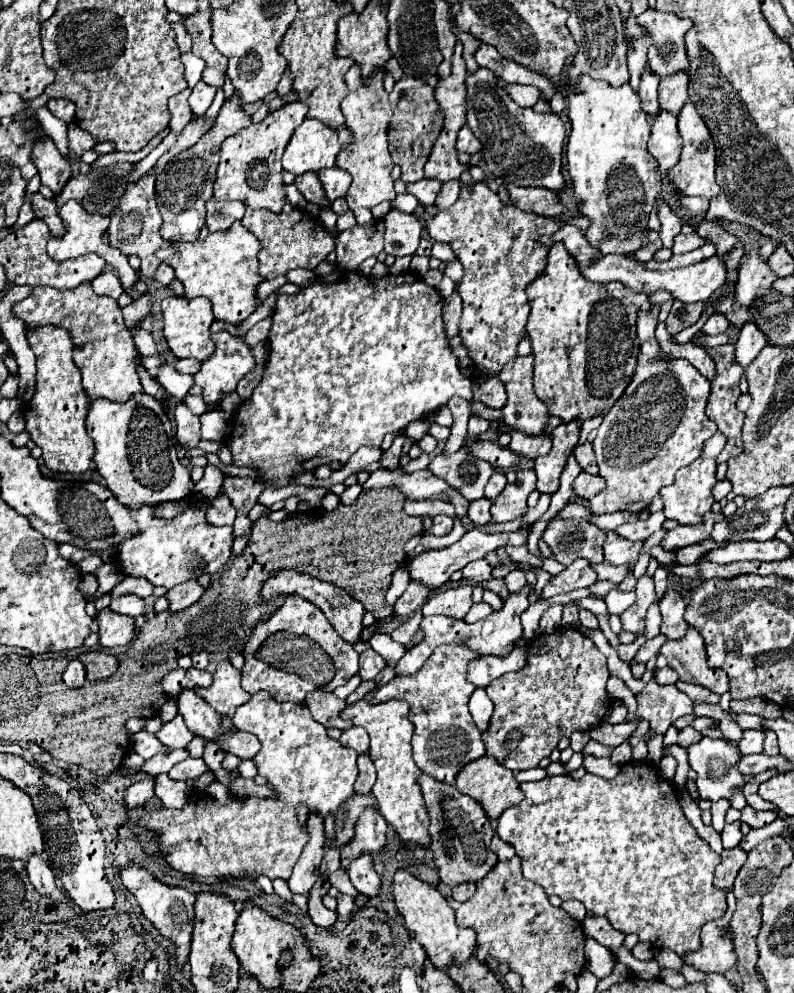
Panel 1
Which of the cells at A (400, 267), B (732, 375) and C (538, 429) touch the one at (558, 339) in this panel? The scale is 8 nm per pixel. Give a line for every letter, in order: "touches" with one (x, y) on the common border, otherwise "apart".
A: apart
B: apart
C: touches (533, 388)

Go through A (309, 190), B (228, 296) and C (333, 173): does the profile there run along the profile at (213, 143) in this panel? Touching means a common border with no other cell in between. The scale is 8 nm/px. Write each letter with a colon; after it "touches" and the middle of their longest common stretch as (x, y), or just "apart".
A: apart
B: touches (184, 241)
C: apart

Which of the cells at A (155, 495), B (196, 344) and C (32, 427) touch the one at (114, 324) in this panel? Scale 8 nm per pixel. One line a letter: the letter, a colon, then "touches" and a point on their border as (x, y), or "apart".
A: touches (117, 401)
B: apart
C: touches (72, 353)

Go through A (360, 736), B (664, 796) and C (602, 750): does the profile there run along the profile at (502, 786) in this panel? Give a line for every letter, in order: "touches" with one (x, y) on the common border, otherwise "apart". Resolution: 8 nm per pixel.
A: apart
B: touches (514, 804)
C: apart

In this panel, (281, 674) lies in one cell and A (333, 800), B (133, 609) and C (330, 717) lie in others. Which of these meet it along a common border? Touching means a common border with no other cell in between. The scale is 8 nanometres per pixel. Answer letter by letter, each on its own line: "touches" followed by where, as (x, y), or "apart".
A: touches (275, 699)
B: apart
C: touches (316, 689)

